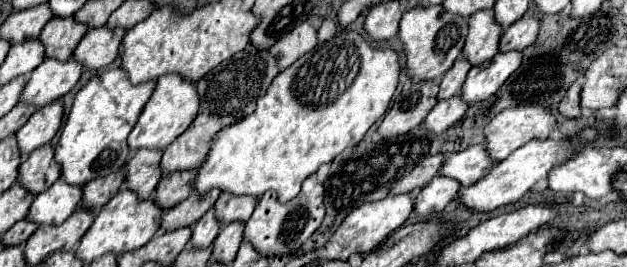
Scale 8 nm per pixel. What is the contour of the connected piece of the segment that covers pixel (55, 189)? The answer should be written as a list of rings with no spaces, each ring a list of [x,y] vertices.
[[[59,178],[49,190],[35,196],[25,220],[35,222],[37,226],[43,224],[59,226],[75,212],[79,202],[81,202],[81,186],[69,186]]]

